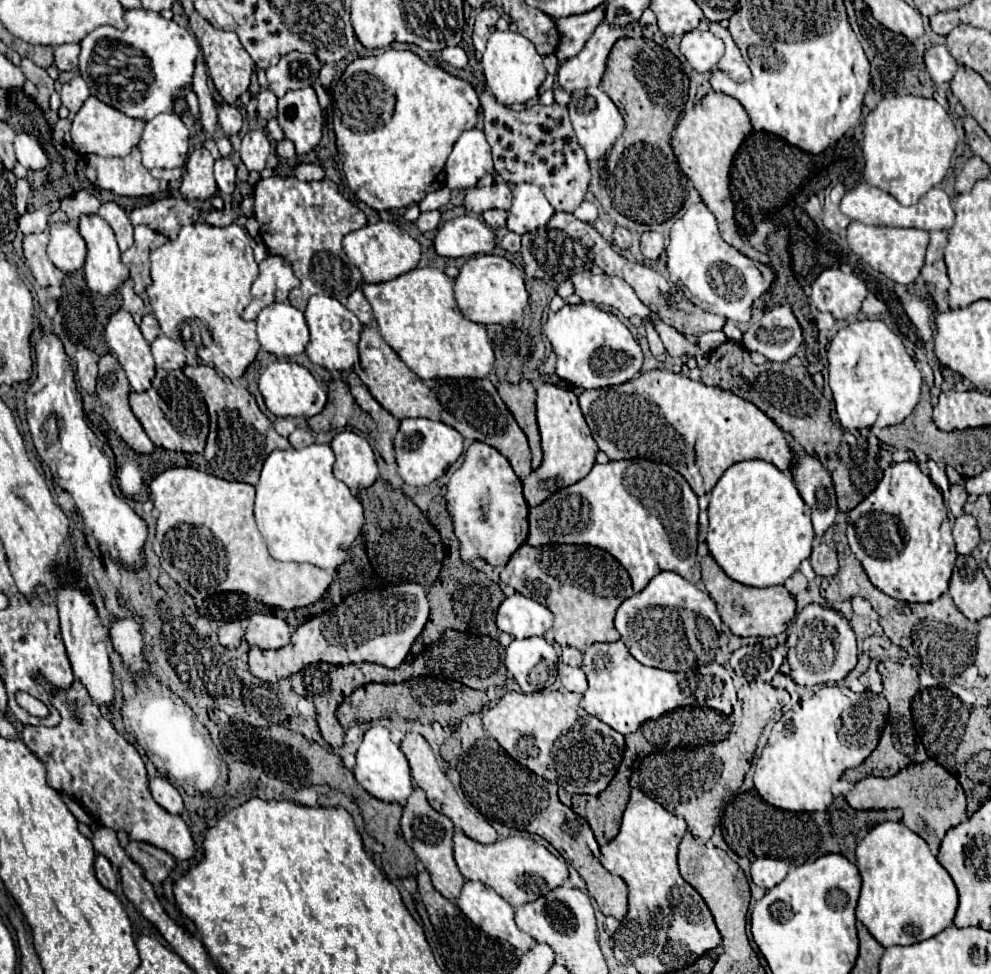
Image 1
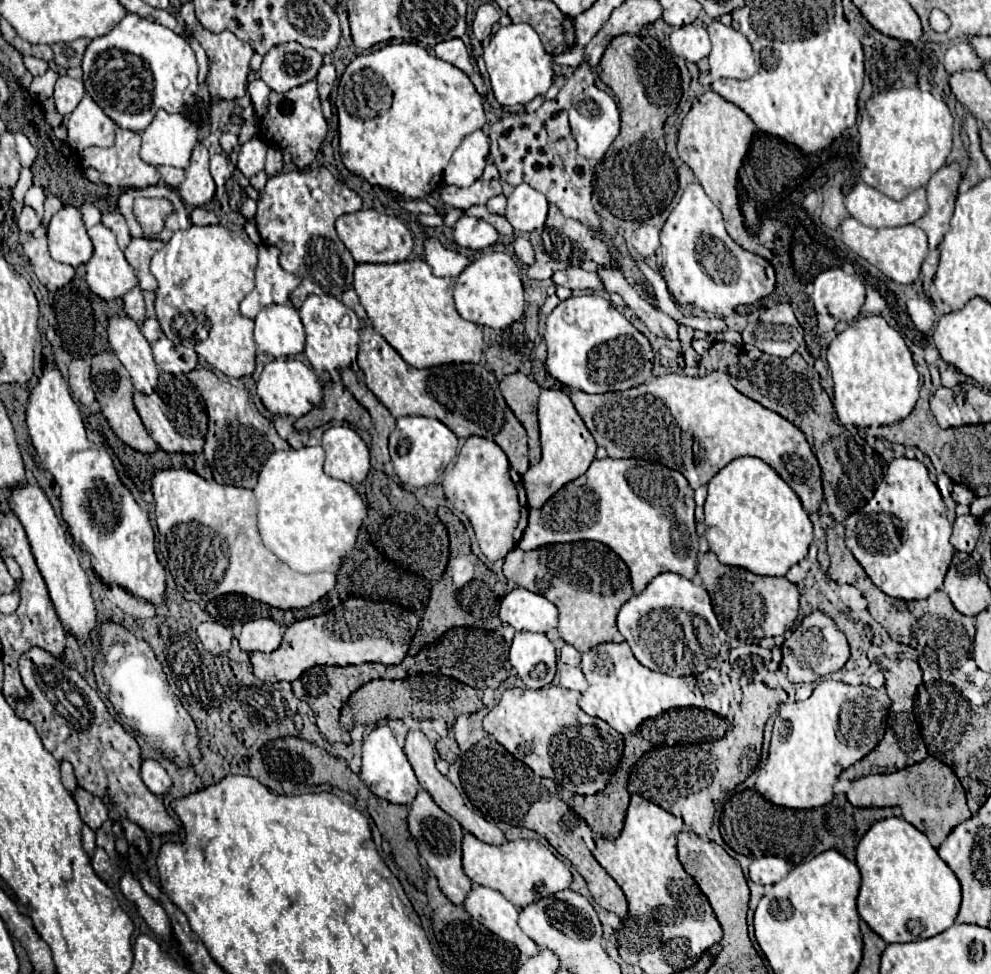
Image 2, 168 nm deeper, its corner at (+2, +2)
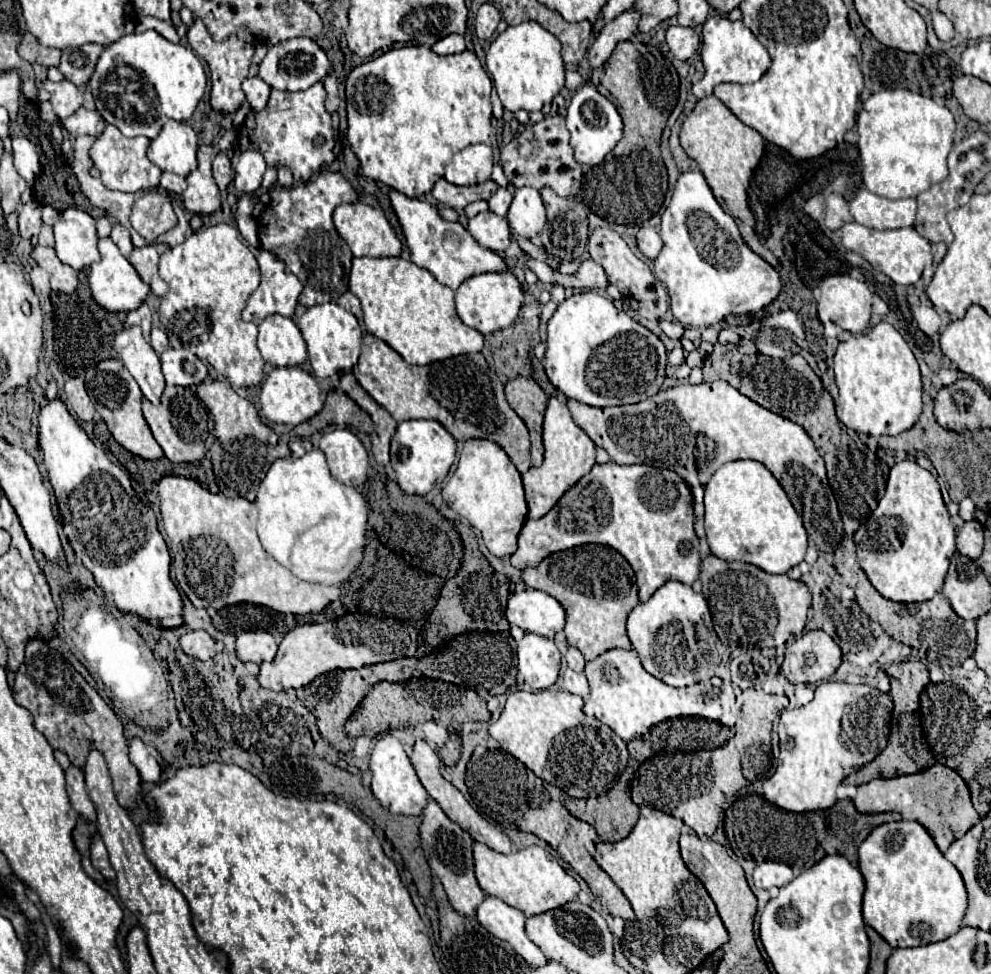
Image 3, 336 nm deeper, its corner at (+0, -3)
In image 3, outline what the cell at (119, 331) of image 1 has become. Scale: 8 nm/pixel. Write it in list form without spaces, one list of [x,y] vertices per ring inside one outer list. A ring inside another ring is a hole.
[[[129,327],[115,335],[113,343],[119,359],[127,367],[127,371],[133,375],[133,379],[139,383],[143,395],[153,403],[159,405],[165,379],[161,373],[159,355],[153,351],[153,347],[143,339],[141,327]]]

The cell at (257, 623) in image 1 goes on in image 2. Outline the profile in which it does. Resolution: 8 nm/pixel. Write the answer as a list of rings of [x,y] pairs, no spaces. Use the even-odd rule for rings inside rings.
[[[259,618],[243,624],[239,636],[239,648],[245,652],[273,652],[281,644],[281,626],[271,618]]]

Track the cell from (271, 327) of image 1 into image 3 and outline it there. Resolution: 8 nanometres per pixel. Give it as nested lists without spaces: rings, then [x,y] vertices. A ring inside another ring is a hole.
[[[269,315],[259,325],[257,347],[263,359],[275,367],[293,367],[307,359],[305,341],[291,317]]]

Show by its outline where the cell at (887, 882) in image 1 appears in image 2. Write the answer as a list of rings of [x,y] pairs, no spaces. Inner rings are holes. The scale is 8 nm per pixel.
[[[903,818],[875,822],[857,846],[857,866],[863,882],[857,898],[859,916],[885,942],[915,942],[941,934],[955,924],[961,906],[961,886],[927,836]]]

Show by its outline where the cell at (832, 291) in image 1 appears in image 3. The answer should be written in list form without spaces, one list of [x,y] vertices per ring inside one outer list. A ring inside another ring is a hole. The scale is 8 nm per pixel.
[[[852,268],[844,274],[830,274],[819,285],[821,297],[817,301],[819,319],[829,319],[837,323],[841,329],[847,329],[851,333],[861,333],[867,329],[871,319],[871,303],[873,291],[866,283],[864,276],[858,268]]]

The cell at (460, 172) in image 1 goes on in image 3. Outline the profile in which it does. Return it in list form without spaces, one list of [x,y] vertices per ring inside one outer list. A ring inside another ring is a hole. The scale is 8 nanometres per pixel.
[[[485,143],[461,149],[445,167],[445,179],[453,185],[477,185],[491,177],[493,149]]]

